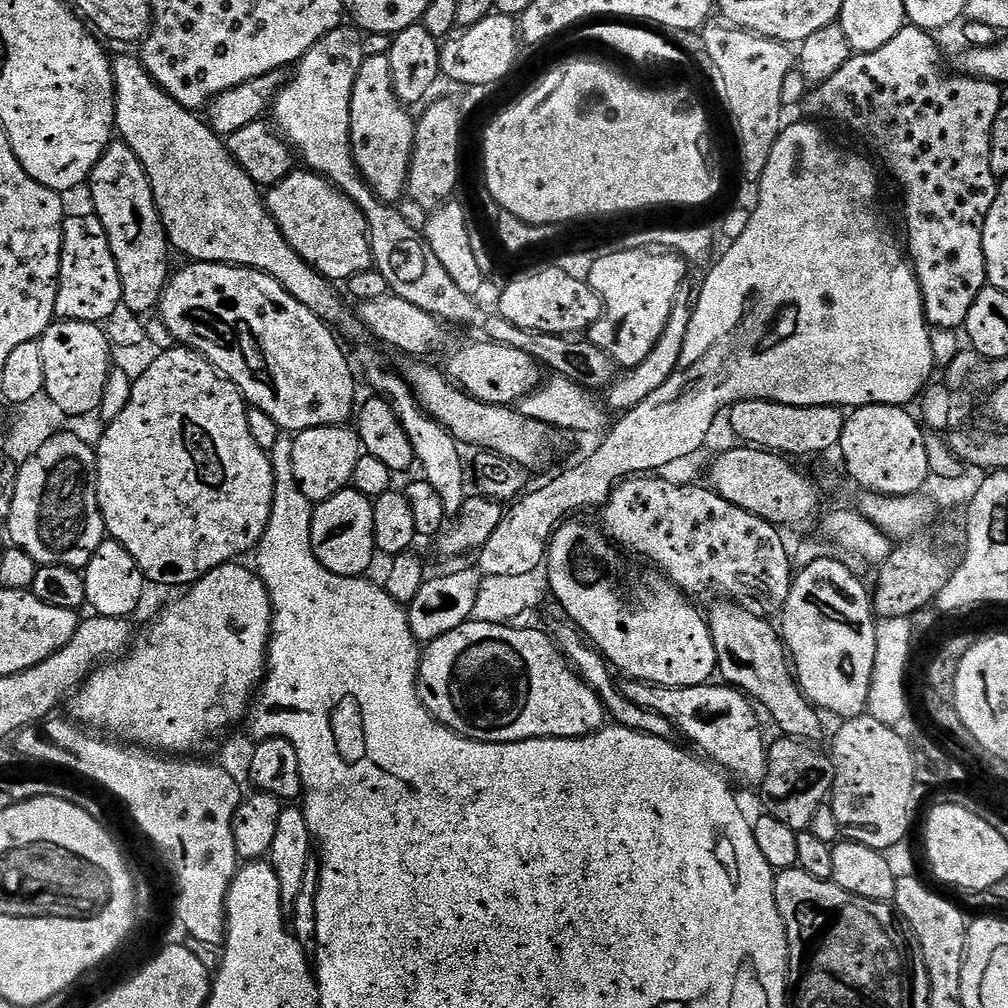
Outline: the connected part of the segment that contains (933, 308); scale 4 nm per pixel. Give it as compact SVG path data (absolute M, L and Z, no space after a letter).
M906 26L902 30L898 30L898 34L894 34L894 38L890 38L890 42L886 42L886 46L881 46L879 50L870 50L869 52L858 52L855 53L846 62L846 66L842 66L842 70L837 70L831 78L826 78L826 82L815 85L811 89L810 95L806 100L806 107L813 112L816 117L821 121L833 120L836 124L841 124L844 128L849 128L852 132L864 132L864 140L868 143L868 148L873 152L871 155L884 163L884 168L893 176L894 179L900 183L900 188L904 191L904 220L908 223L908 240L906 236L906 255L912 262L912 269L918 280L918 286L920 287L920 293L924 299L924 317L928 319L929 325L933 329L942 332L956 332L957 330L963 329L964 323L966 322L966 314L970 314L970 306L974 306L974 298L978 298L978 294L983 290L988 284L988 271L986 270L986 258L984 257L984 223L986 218L990 214L990 206L994 206L994 198L996 197L996 190L998 187L998 177L994 174L994 170L990 166L990 138L992 137L992 127L994 126L994 118L998 118L998 110L1002 106L1002 100L1000 100L1000 92L1002 92L1001 85L991 84L989 80L975 80L973 76L965 76L963 74L955 74L956 76L951 76L950 73L944 72L944 68L940 65L940 48L936 45L936 40L931 31L925 30L923 28L917 28L915 26Z

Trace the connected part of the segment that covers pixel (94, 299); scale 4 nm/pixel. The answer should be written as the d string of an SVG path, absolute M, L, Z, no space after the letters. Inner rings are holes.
M95 214L87 215L69 215L64 222L64 245L60 255L60 285L56 299L56 316L62 320L100 324L108 320L110 314L114 314L114 310L121 304L122 282L118 278L118 266L114 262L114 254L110 254L110 242L106 238L106 230L102 230L102 222Z

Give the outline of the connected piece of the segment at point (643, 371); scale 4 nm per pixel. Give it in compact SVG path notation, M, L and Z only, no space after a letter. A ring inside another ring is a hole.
M700 270L685 271L682 286L678 286L678 294L672 303L670 322L666 322L666 330L662 330L662 338L658 338L658 346L654 346L654 350L650 350L646 362L642 362L637 368L627 369L607 389L606 395L608 395L609 404L607 407L613 413L616 411L616 414L623 414L630 411L631 408L636 408L638 402L646 402L646 398L650 398L650 394L654 394L654 390L659 390L670 378L670 374L676 372L678 358L682 358L682 346L686 346L686 330L690 330L690 318L694 318L696 303L702 294L704 285L705 273L696 271Z

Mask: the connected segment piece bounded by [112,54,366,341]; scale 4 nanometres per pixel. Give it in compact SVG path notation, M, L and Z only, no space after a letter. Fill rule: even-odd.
M139 55L115 57L112 60L112 77L116 87L116 132L119 139L134 154L148 175L154 194L156 209L162 226L168 235L169 245L176 248L189 261L201 264L233 264L239 268L253 268L274 278L306 310L310 310L319 320L331 326L345 341L356 340L365 335L364 323L359 315L344 305L345 297L336 293L337 285L321 272L308 265L286 242L280 228L268 212L268 205L262 199L261 189L236 164L236 159L228 153L228 145L217 136L203 119L200 120L191 108L183 108L174 98L160 89L158 82L146 70Z

